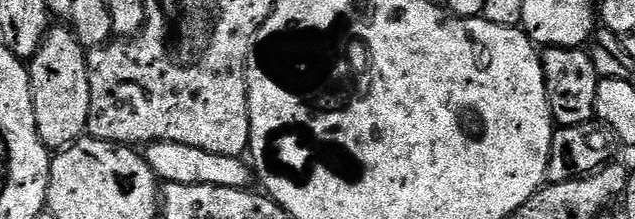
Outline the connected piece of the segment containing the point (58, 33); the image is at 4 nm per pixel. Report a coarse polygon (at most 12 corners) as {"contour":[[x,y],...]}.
{"contour":[[66,26],[30,59],[48,150],[86,136],[87,49]]}

